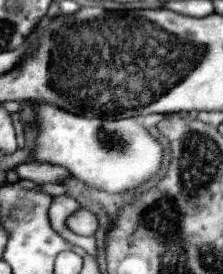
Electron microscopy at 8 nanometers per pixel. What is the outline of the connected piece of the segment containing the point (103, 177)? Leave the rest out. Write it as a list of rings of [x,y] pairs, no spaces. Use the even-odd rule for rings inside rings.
[[[34,103],[34,107],[38,113],[36,159],[40,163],[62,165],[80,181],[108,193],[136,189],[160,167],[162,147],[136,119],[90,119],[48,103]]]

